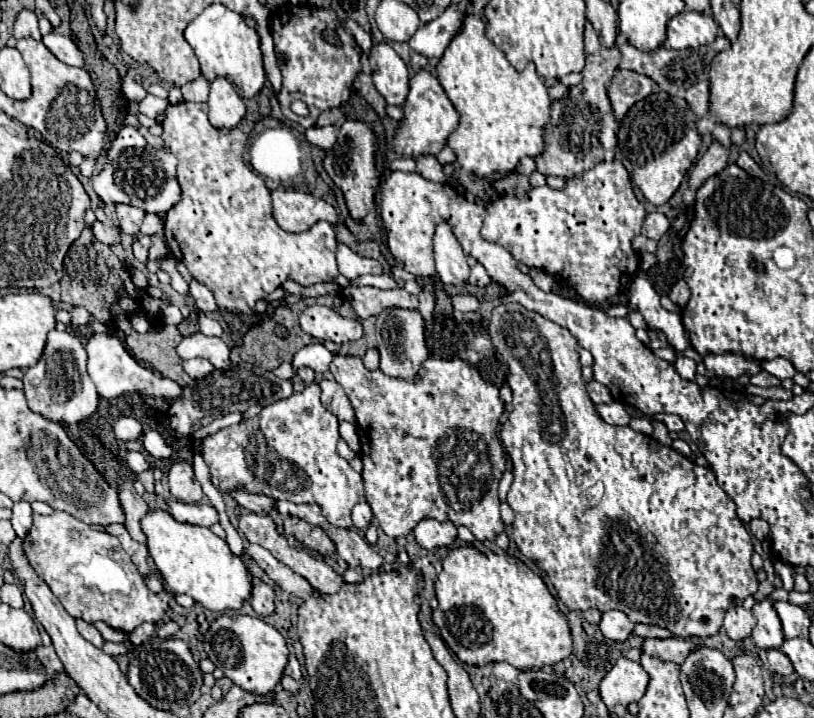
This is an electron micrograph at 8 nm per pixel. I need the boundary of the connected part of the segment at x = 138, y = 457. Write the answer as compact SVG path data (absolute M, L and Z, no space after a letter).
M129 451L127 457L125 457L125 461L127 461L127 465L129 465L135 473L143 473L143 471L149 469L149 463L145 461L143 453L137 453L137 451Z

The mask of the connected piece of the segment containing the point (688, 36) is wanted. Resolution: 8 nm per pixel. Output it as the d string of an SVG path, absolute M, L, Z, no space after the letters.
M685 9L677 13L667 25L665 47L669 49L695 49L715 41L719 25L711 13L697 13Z

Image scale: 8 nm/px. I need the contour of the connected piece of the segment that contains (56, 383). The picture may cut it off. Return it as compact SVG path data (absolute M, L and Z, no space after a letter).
M57 329L49 331L47 345L39 363L25 371L23 383L29 409L55 423L67 423L67 425L79 423L91 417L99 403L97 389L87 375L85 347L75 335L67 331L57 331Z

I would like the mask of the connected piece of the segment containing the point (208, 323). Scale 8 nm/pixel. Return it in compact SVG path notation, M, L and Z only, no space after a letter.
M199 313L199 327L203 335L216 337L223 335L223 327L219 325L219 321L213 317L207 317L205 313Z

